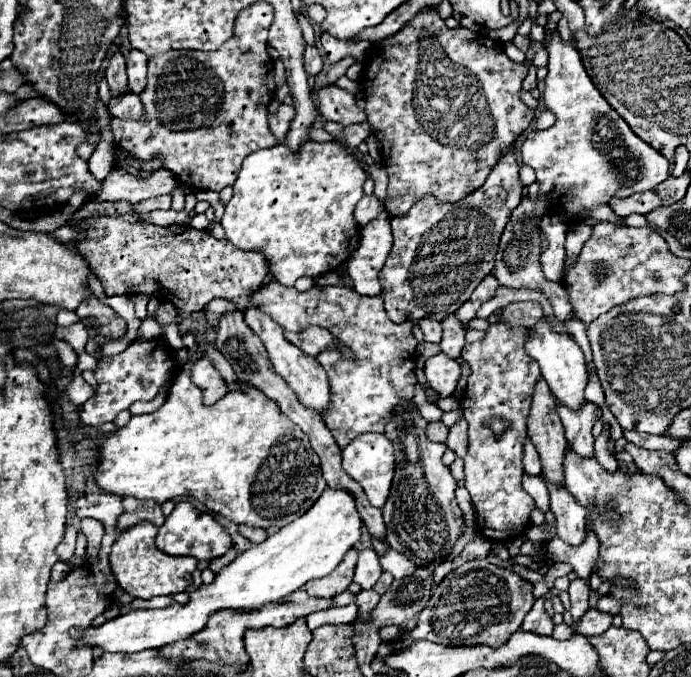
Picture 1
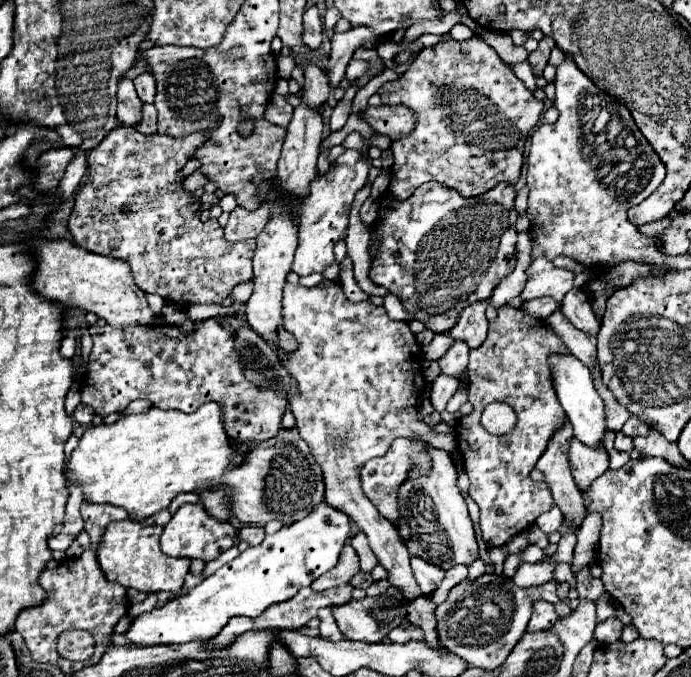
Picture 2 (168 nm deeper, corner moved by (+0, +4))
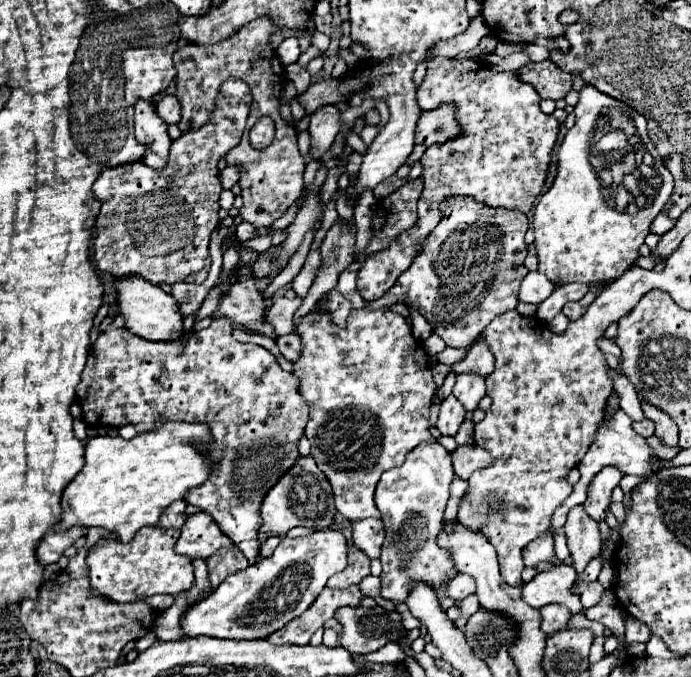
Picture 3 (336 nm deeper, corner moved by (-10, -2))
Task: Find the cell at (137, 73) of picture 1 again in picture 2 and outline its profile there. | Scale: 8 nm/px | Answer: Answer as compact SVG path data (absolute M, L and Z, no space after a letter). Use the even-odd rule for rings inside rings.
M149 72L135 76L133 84L135 84L135 90L137 90L137 94L143 102L153 102L153 98L155 98L155 78Z

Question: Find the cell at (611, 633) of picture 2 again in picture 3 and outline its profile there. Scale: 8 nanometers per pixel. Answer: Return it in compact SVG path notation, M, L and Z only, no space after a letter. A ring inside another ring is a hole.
M627 618L627 620L625 620L625 642L627 642L627 646L629 646L631 642L647 644L651 636L653 636L651 630L649 630L643 622L639 622L639 620L635 620L635 618Z

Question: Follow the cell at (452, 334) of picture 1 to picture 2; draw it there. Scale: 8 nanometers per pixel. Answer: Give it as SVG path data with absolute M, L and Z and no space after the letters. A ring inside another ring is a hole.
M455 340L451 344L451 348L445 352L445 356L441 356L441 360L439 360L441 372L447 376L461 378L461 374L467 368L467 358L469 358L469 346L463 340Z

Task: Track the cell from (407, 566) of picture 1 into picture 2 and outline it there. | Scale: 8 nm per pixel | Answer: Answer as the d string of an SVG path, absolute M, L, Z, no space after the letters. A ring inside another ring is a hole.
M411 558L411 570L413 570L413 576L423 594L431 594L445 576L445 572L441 568L437 568L421 558Z

